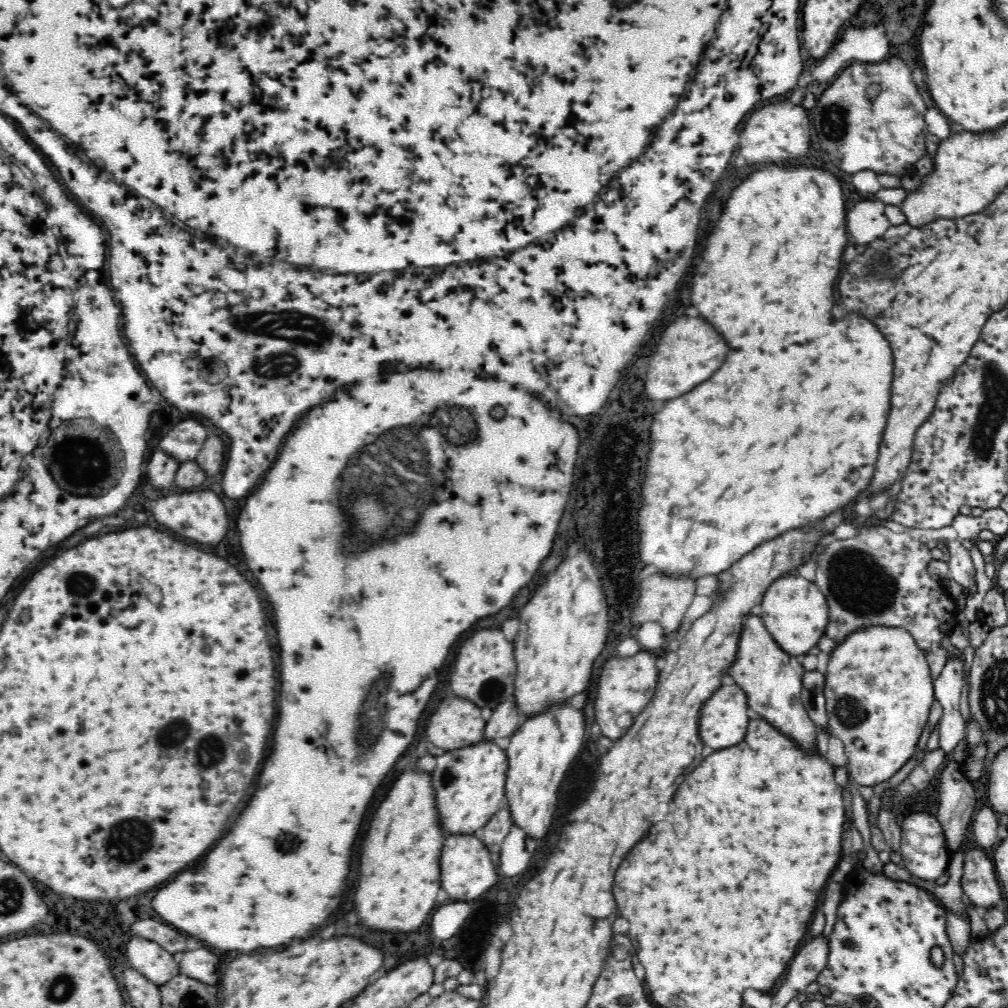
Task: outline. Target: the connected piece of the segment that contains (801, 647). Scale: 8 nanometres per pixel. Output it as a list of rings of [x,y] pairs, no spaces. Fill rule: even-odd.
[[[782,576],[774,580],[768,586],[768,590],[762,596],[760,610],[764,624],[768,628],[768,632],[774,637],[774,640],[782,647],[787,654],[801,658],[806,655],[816,642],[820,640],[820,636],[826,630],[828,624],[828,604],[826,598],[820,590],[820,587],[814,582],[808,582],[802,576]]]

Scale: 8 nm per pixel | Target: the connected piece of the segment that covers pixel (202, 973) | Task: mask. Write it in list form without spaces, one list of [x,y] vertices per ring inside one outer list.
[[[206,948],[186,950],[178,964],[180,964],[180,972],[194,980],[200,980],[204,984],[212,984],[213,987],[218,982],[218,974],[216,974],[218,958]]]

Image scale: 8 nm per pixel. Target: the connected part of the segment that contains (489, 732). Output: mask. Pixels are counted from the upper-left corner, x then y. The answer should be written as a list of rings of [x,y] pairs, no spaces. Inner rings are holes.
[[[514,700],[498,704],[494,708],[492,718],[487,721],[484,739],[500,740],[500,738],[511,737],[519,728],[518,720],[520,720],[520,710]]]

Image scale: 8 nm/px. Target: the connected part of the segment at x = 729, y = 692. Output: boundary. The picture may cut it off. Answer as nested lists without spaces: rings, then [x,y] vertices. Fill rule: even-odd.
[[[722,684],[701,708],[700,741],[714,750],[742,742],[751,720],[748,708],[744,690],[736,684]]]

